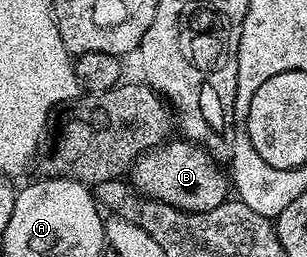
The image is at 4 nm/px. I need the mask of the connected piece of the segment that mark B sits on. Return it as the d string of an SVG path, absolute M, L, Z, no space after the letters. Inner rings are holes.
M185 139L174 140L167 140L134 160L134 166L128 174L133 190L143 197L186 212L210 211L227 201L232 193L227 170L220 167L207 149Z

